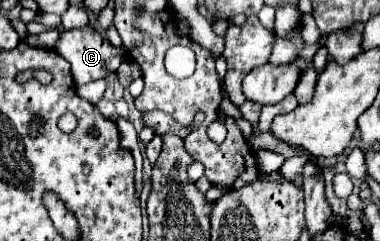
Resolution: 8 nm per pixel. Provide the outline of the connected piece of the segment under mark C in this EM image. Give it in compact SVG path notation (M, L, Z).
M89 25L61 31L53 51L69 61L71 77L77 85L105 79L123 63L121 51Z

